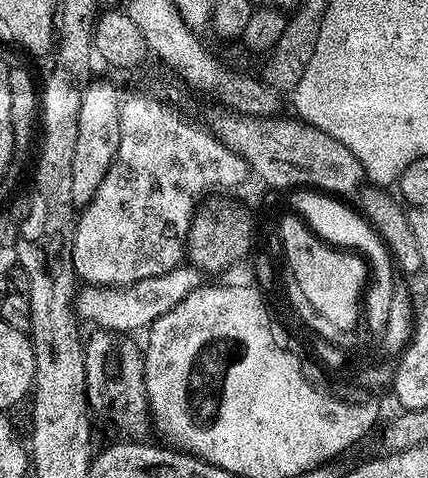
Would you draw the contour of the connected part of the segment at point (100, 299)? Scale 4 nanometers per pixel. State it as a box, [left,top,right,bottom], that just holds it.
[73,264,204,334]

